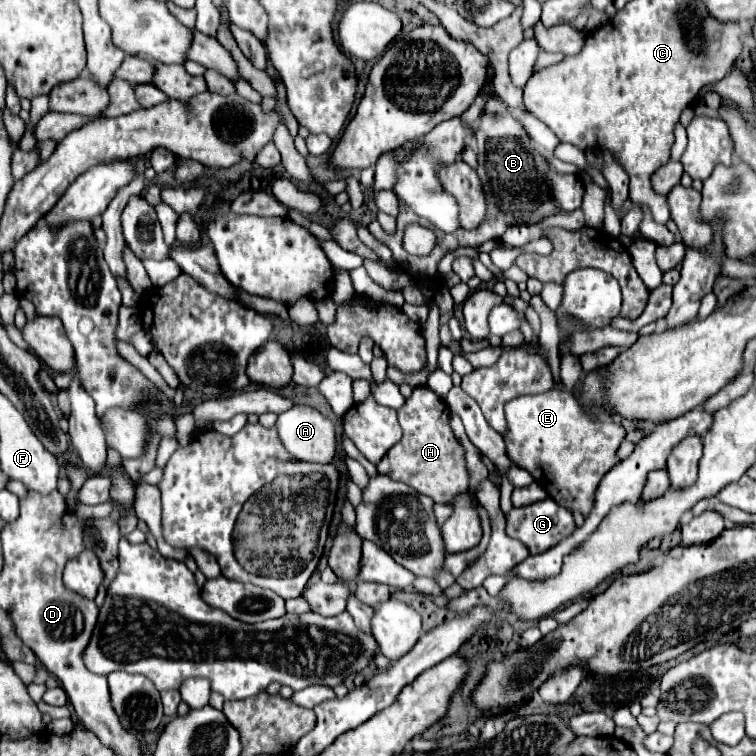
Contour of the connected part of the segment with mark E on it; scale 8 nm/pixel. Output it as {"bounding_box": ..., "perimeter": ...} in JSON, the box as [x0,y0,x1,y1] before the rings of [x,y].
{"bounding_box":[504,390,626,516],"perimeter":[[[566,390],[518,396],[512,398],[504,410],[508,422],[508,430],[504,434],[508,458],[516,466],[528,470],[558,504],[568,510],[580,510],[586,516],[594,504],[594,492],[602,476],[614,464],[618,464],[616,450],[624,440],[626,430],[610,420],[588,420],[578,400],[574,396],[568,396]]]}

